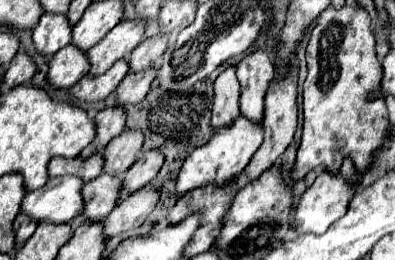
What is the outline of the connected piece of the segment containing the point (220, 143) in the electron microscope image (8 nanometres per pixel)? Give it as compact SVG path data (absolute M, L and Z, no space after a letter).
M239 114L231 126L227 124L223 128L215 130L213 136L209 138L209 142L205 142L203 146L193 150L185 158L185 164L181 166L181 172L177 176L177 196L183 196L185 192L189 192L193 188L199 188L199 186L205 186L211 182L215 182L215 184L229 182L233 176L243 172L243 168L249 164L251 156L261 146L261 140L263 140L263 122L253 124L253 120L247 120Z

